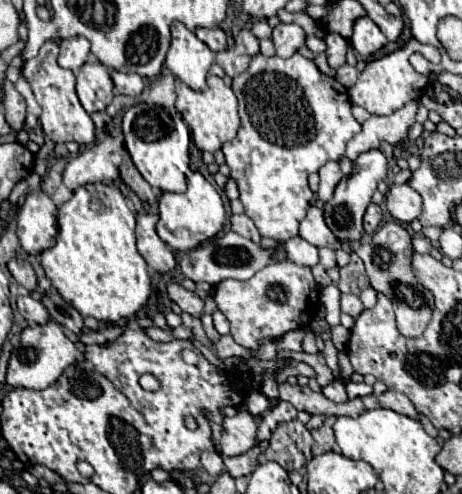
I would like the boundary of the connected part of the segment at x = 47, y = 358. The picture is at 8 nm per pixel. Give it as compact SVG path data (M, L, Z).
M49 320L45 326L27 326L21 332L21 342L11 350L9 368L7 368L7 386L11 388L27 388L27 390L43 390L51 386L67 366L83 362L83 352L63 334L61 326Z

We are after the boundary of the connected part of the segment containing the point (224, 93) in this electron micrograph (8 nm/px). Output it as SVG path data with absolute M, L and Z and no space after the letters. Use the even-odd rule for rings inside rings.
M209 76L209 88L205 92L191 90L185 82L179 78L175 80L175 92L177 92L177 102L175 108L181 112L185 124L191 130L193 142L199 150L215 152L219 150L225 142L233 140L239 130L239 114L237 114L237 98L233 90L219 78L219 76Z

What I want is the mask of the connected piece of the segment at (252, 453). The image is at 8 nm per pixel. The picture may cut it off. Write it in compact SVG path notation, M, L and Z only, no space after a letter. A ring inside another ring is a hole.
M257 442L251 450L247 450L245 454L241 456L235 456L235 458L223 458L225 466L227 466L227 472L233 476L233 478L239 478L239 476L249 476L253 472L253 460L263 454L267 450L267 442Z

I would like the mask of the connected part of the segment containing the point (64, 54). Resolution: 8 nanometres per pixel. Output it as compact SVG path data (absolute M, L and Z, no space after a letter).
M83 36L61 40L59 46L61 46L61 52L59 52L59 66L61 68L69 68L69 70L77 72L87 62L89 40L85 40Z

